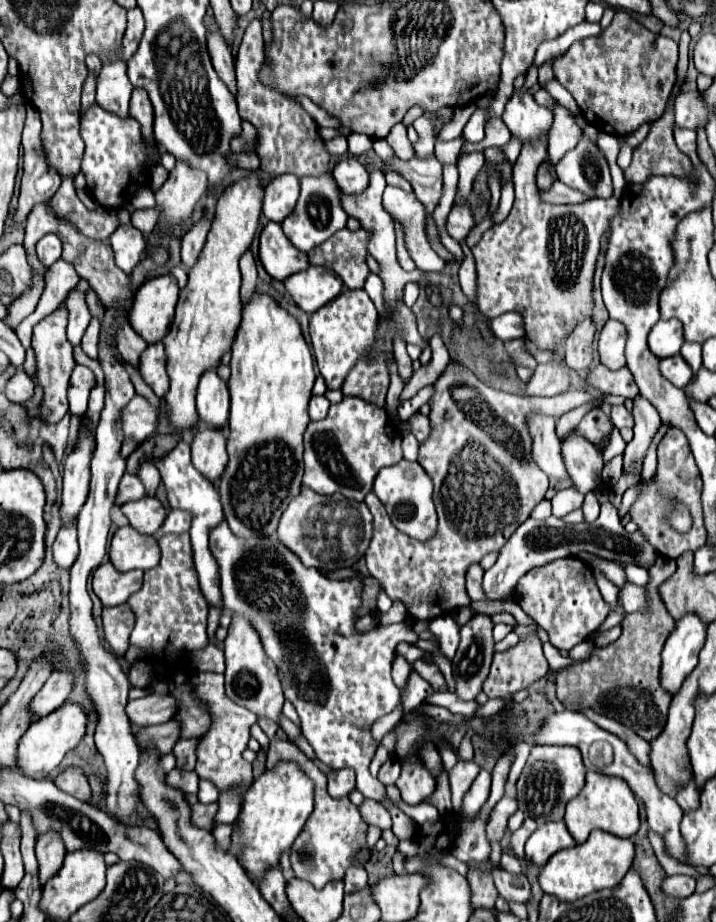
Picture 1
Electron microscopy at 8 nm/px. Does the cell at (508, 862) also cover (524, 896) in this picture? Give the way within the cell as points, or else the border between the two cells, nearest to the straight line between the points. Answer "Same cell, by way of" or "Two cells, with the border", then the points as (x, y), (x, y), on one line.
Two cells, with the border (499, 867), (506, 870), (506, 872), (510, 872), (510, 874), (519, 875), (524, 872)

